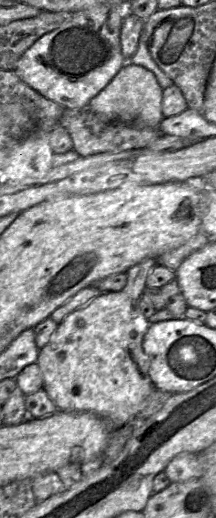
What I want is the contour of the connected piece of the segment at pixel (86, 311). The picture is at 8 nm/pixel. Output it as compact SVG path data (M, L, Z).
M146 258L128 271L128 281L121 291L104 292L85 306L75 310L59 323L50 341L40 349L37 364L43 377L43 388L59 411L94 413L111 429L117 430L131 422L144 408L154 390L150 377L150 359L143 348L144 337L151 325L139 308L148 274L159 259Z

